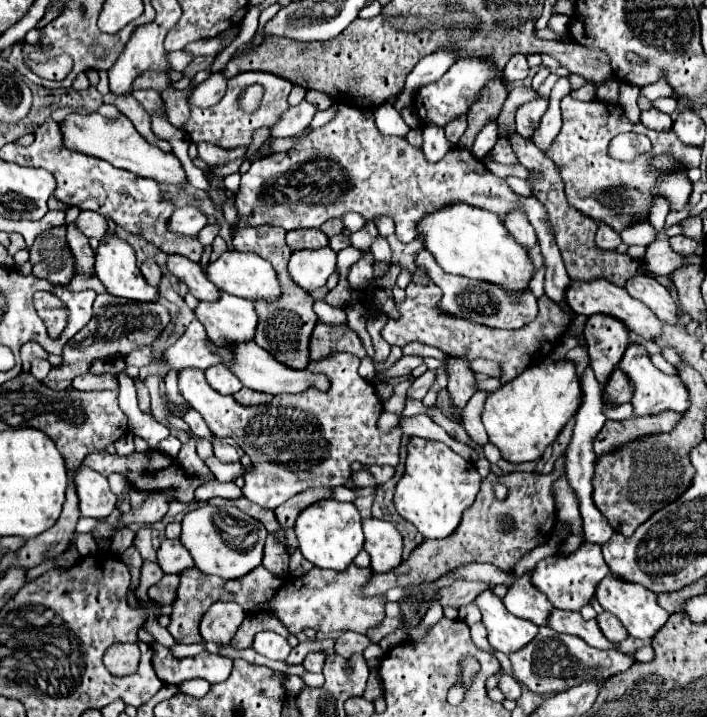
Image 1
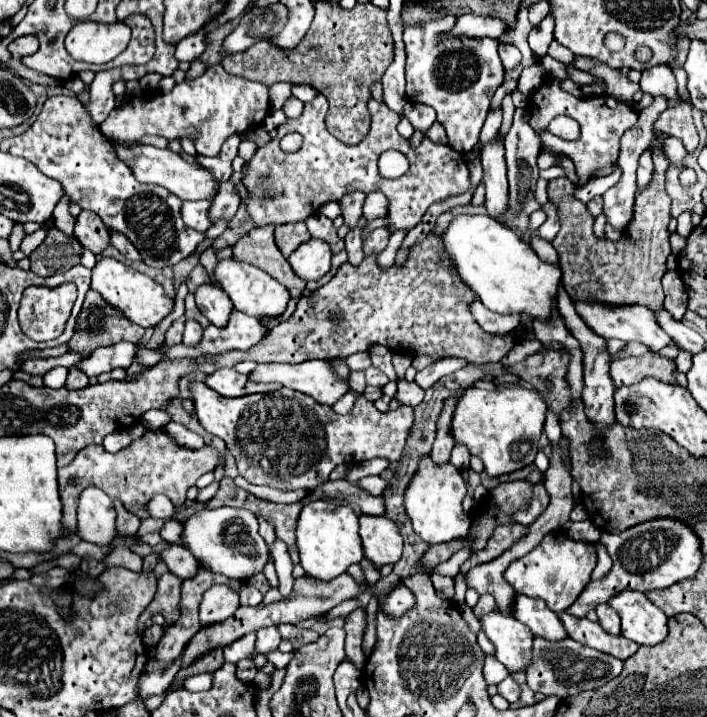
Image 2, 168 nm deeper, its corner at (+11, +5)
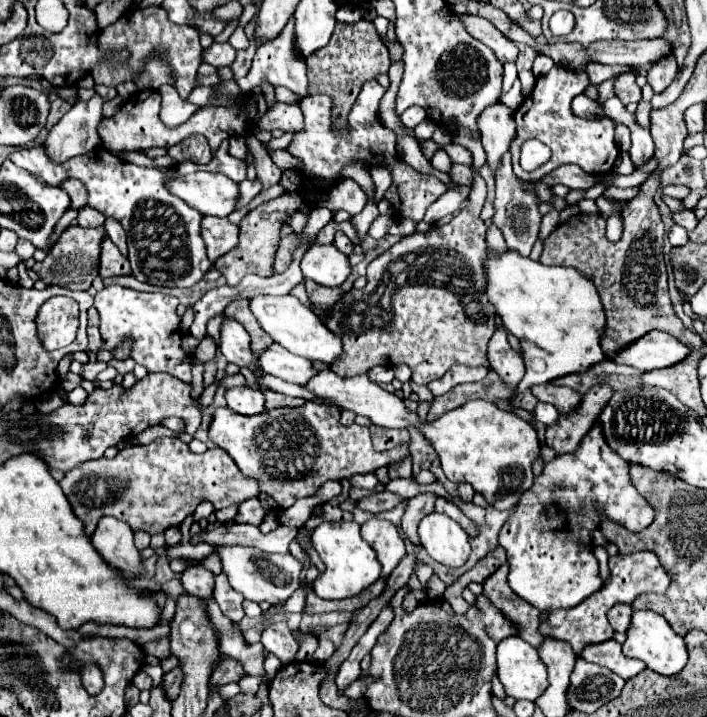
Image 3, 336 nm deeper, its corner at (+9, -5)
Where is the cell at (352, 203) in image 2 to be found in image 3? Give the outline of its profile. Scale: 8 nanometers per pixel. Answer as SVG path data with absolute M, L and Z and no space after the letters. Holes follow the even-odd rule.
M346 178L344 182L338 182L334 188L330 188L330 190L318 200L320 206L330 208L332 212L346 210L346 212L352 214L352 216L358 214L358 212L362 212L362 208L366 206L366 202L368 202L366 194L364 194L362 188L360 188L354 180L350 180L350 178Z

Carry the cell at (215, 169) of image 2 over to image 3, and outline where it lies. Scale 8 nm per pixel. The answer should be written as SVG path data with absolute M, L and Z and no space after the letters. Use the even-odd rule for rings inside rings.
M224 140L218 146L218 150L212 152L212 160L206 166L204 164L194 164L194 162L178 162L176 166L168 168L166 172L162 172L160 168L142 168L142 166L136 166L136 164L130 164L130 162L122 162L120 158L114 158L108 152L102 152L102 158L98 158L98 156L78 156L78 158L70 158L70 162L54 164L46 158L42 146L16 150L16 152L10 154L10 160L16 166L32 172L34 176L40 176L50 186L60 186L68 178L78 178L82 184L86 184L86 188L88 188L88 206L96 208L98 212L104 212L108 218L116 218L124 226L124 230L128 234L128 260L130 260L134 278L138 282L148 282L148 284L166 286L166 288L174 288L174 286L176 288L190 288L196 282L200 282L212 266L212 262L206 258L206 246L204 246L204 240L202 240L202 234L200 234L200 222L202 222L204 214L200 214L198 210L192 210L184 200L174 196L168 190L168 180L180 176L182 172L198 172L198 170L215 173L220 170L222 174L226 174L228 178L232 178L236 183L240 183L246 178L246 162L238 160L238 158L232 158L228 154L228 140Z

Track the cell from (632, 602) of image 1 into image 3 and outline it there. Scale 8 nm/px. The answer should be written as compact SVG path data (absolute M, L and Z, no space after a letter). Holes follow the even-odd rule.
M634 610L632 624L630 624L626 636L628 638L624 642L624 654L628 658L642 660L656 674L674 676L674 674L682 672L682 668L688 662L688 652L686 652L684 638L680 638L678 634L674 634L674 630L668 626L668 622L662 616L650 612L650 610Z

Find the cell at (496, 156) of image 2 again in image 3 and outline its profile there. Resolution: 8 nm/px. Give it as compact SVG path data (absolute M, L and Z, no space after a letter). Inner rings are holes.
M502 102L488 106L478 116L478 130L482 136L482 146L488 156L488 164L496 172L500 164L500 156L508 152L508 146L516 136L514 110Z

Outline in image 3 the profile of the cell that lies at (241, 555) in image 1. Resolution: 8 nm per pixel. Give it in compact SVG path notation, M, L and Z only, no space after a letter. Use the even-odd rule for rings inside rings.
M218 546L216 552L222 558L222 568L228 574L232 588L244 594L244 598L248 600L284 604L302 584L300 580L302 564L290 554L268 554L258 548L246 548L246 546Z

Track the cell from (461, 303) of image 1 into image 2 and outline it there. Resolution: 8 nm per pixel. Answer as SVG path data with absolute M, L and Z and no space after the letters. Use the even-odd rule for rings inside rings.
M480 300L470 302L470 312L474 316L474 320L488 332L492 334L504 334L514 330L520 324L520 314L496 314L490 312Z

